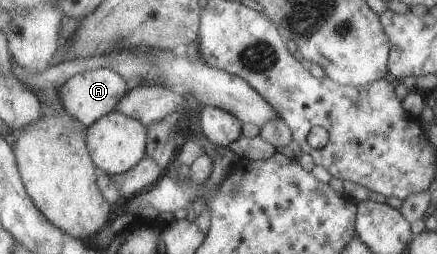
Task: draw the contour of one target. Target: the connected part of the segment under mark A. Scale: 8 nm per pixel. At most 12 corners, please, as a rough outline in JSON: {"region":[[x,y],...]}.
{"region":[[115,69],[71,77],[58,93],[90,127],[131,90]]}

